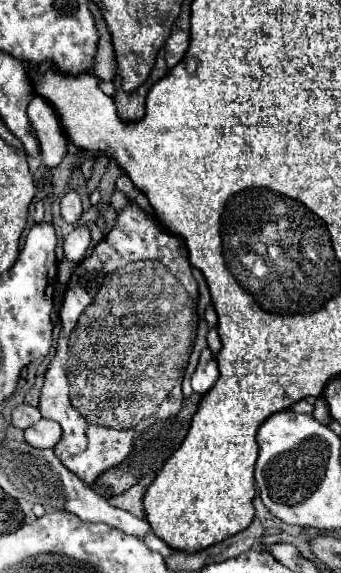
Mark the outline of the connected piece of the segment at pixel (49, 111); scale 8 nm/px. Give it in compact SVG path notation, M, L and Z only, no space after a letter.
M34 96L34 100L28 106L28 118L40 140L42 164L46 164L48 168L58 166L66 156L68 138L64 134L56 110L42 96Z

